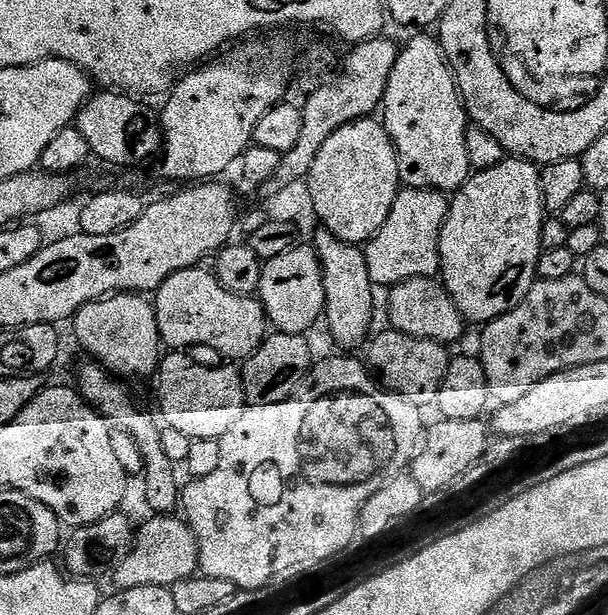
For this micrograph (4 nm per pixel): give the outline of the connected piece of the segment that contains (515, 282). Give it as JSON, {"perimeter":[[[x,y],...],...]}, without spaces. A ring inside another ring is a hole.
{"perimeter":[[[506,158],[499,162],[499,166],[491,166],[482,172],[474,171],[464,186],[452,193],[449,216],[439,238],[439,280],[470,325],[484,326],[527,298],[531,286],[538,279],[537,263],[543,251],[541,231],[546,219],[541,168],[529,160]]]}

